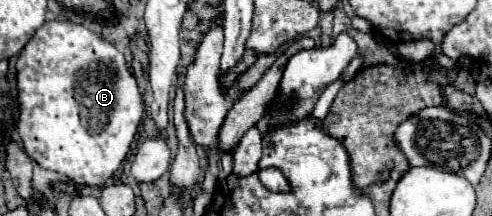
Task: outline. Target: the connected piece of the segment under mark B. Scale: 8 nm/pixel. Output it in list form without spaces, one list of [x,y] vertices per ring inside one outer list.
[[[52,19],[46,21],[20,51],[16,61],[16,81],[20,109],[18,133],[26,155],[42,169],[58,171],[88,187],[102,187],[126,159],[130,143],[144,117],[142,95],[134,75],[126,67],[124,55],[84,25]]]

